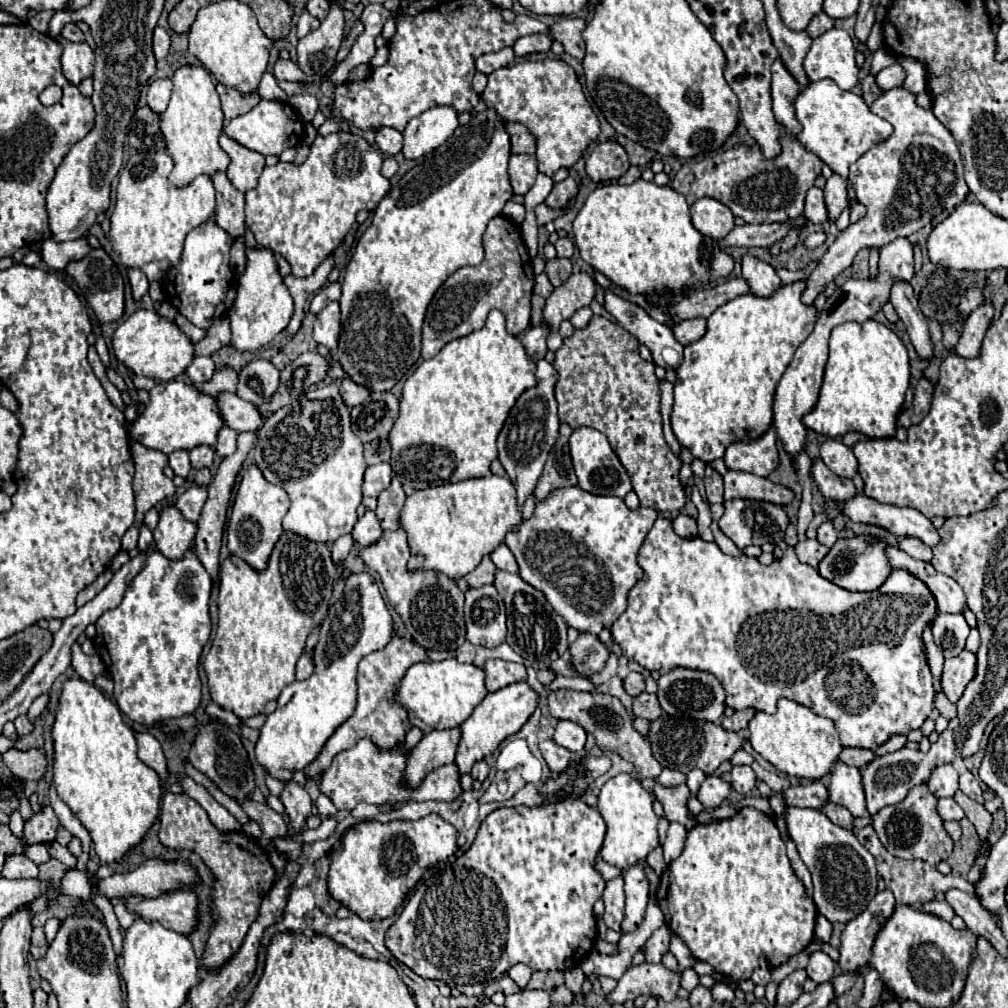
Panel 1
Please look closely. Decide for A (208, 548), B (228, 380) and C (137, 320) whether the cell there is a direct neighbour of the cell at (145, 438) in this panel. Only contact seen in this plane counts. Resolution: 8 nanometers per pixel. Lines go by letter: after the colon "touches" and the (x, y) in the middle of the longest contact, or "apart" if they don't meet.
A: apart
B: touches (201, 392)
C: touches (169, 380)

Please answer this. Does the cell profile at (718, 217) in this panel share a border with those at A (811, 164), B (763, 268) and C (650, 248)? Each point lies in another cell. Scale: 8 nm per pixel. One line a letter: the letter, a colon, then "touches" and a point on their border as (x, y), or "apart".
A: touches (716, 200)
B: apart
C: touches (696, 228)

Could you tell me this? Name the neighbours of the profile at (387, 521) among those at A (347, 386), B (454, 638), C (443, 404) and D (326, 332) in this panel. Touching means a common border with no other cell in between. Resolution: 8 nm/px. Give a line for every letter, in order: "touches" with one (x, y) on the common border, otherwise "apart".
A: apart
B: touches (392, 530)
C: touches (400, 482)
D: apart

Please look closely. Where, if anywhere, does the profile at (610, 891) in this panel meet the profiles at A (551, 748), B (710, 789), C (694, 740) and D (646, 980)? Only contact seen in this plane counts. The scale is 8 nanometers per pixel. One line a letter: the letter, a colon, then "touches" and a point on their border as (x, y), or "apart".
A: apart
B: apart
C: apart
D: apart

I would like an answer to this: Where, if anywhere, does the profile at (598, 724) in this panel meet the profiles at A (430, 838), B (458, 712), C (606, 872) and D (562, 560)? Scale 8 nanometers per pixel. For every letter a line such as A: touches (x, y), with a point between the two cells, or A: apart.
A: apart
B: apart
C: apart
D: apart

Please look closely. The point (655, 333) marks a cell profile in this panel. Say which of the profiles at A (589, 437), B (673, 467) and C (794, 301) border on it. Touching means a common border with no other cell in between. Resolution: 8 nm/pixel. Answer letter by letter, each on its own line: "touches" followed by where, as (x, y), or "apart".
A: apart
B: touches (627, 330)
C: touches (681, 357)

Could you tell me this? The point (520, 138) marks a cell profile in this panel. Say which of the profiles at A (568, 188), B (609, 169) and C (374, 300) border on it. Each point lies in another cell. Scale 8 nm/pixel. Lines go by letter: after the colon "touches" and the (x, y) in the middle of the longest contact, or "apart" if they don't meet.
A: apart
B: apart
C: touches (509, 138)

